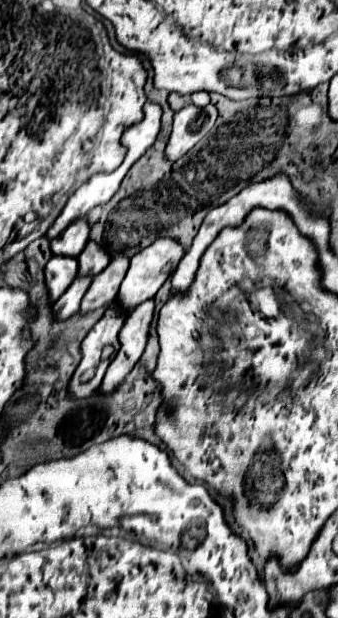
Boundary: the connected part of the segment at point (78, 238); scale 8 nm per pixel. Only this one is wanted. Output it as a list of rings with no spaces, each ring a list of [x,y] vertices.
[[[87,217],[75,219],[59,237],[51,241],[51,251],[55,255],[67,255],[67,257],[77,257],[83,251],[83,245],[89,239],[89,221]]]

